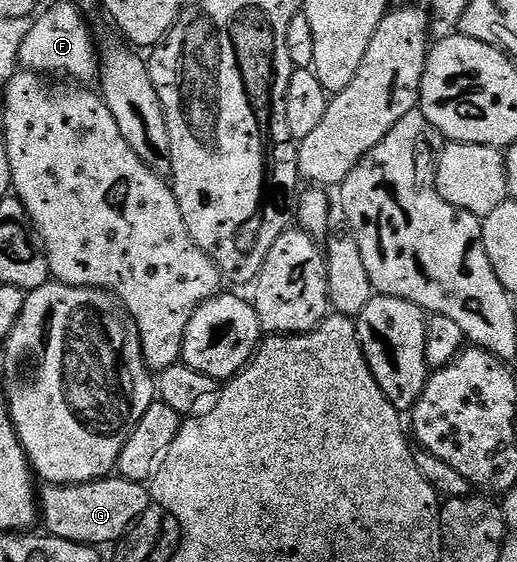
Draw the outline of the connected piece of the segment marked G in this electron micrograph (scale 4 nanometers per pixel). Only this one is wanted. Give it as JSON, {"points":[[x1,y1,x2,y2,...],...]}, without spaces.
{"points":[[107,476,90,483,45,485,38,494,40,518,49,535,93,546,116,543,151,503,151,491,145,483,121,476]]}

